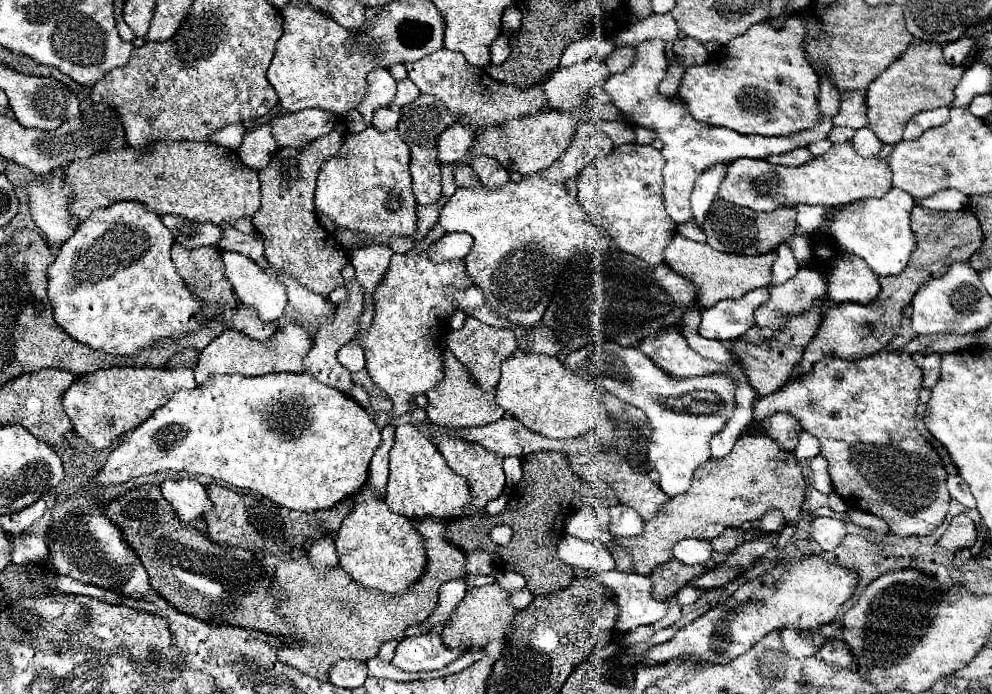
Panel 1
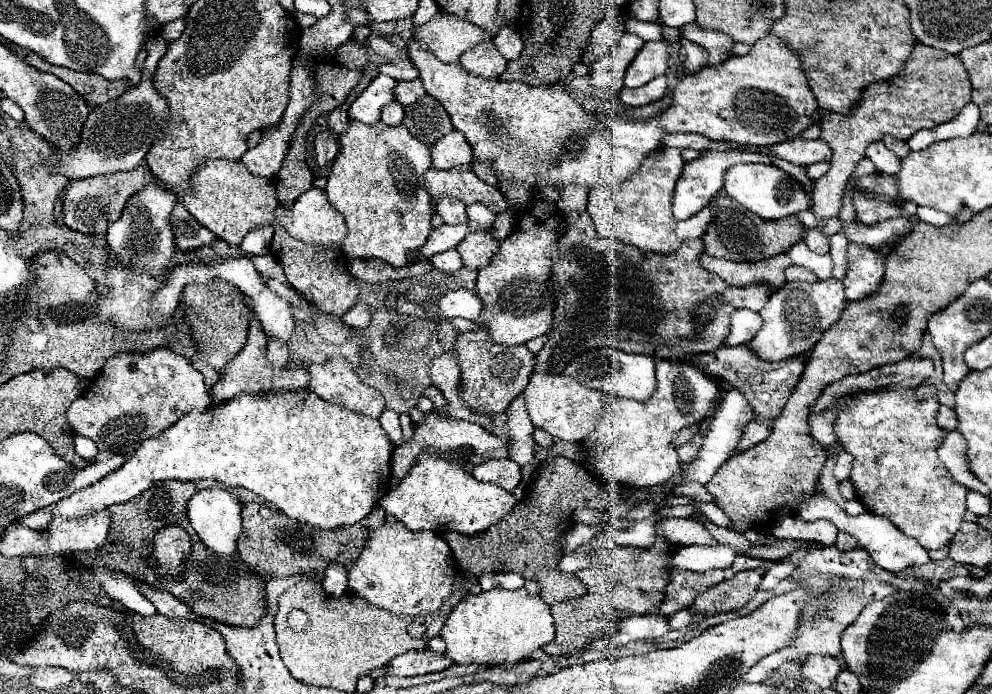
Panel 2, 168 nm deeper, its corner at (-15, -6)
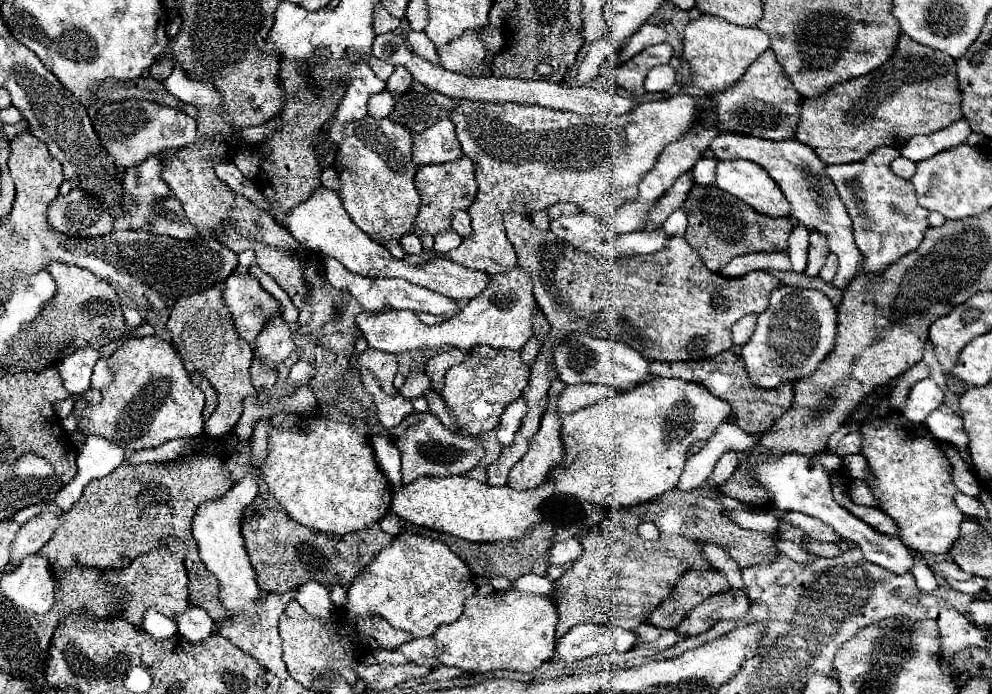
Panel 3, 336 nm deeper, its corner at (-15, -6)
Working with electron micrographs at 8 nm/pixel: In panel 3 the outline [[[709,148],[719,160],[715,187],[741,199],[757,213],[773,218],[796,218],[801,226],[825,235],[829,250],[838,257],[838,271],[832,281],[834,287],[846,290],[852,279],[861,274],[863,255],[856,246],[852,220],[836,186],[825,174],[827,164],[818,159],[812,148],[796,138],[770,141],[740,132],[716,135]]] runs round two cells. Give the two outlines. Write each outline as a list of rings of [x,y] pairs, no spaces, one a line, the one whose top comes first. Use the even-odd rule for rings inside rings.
[[[724,132],[716,135],[716,138],[710,142],[709,148],[714,157],[721,161],[747,160],[761,165],[790,202],[790,217],[796,218],[797,222],[808,230],[819,231],[825,235],[829,250],[838,257],[838,271],[832,281],[834,287],[846,290],[852,279],[861,274],[863,255],[856,246],[852,220],[838,196],[836,186],[825,174],[827,164],[818,159],[812,148],[800,143],[796,138],[770,141],[742,135],[740,132]]]
[[[727,160],[721,161],[716,166],[715,187],[734,195],[752,207],[757,213],[768,217],[790,217],[790,202],[786,199],[784,192],[780,190],[776,181],[768,175],[768,172],[752,161]]]

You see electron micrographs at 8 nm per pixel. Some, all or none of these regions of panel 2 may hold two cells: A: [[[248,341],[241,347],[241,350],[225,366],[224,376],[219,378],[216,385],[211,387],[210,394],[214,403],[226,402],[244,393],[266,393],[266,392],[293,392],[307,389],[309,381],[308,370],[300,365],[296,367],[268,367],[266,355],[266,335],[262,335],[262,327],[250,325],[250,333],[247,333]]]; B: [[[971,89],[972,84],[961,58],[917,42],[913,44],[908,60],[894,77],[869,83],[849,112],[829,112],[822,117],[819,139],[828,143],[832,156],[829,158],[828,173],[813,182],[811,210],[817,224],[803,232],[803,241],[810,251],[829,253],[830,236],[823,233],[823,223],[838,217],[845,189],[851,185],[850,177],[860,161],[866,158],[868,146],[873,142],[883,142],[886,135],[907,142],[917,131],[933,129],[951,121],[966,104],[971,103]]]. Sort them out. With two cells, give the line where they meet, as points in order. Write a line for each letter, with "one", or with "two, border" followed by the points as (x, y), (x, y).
A: one
B: one

